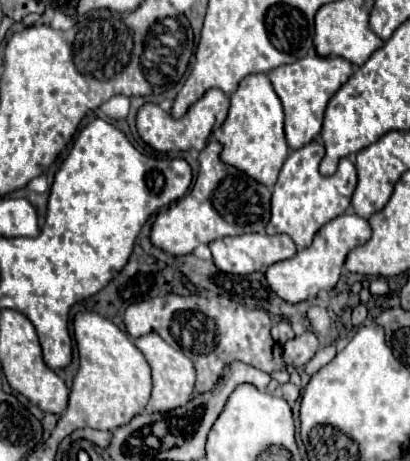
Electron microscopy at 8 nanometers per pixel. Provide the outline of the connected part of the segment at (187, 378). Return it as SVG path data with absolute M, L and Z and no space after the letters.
M147 333L139 339L135 339L135 347L145 355L147 363L151 365L151 377L153 377L153 391L151 391L151 399L149 399L145 411L147 413L151 413L151 411L165 413L165 411L185 405L191 399L193 385L195 385L193 363L181 351L167 345L157 333Z

